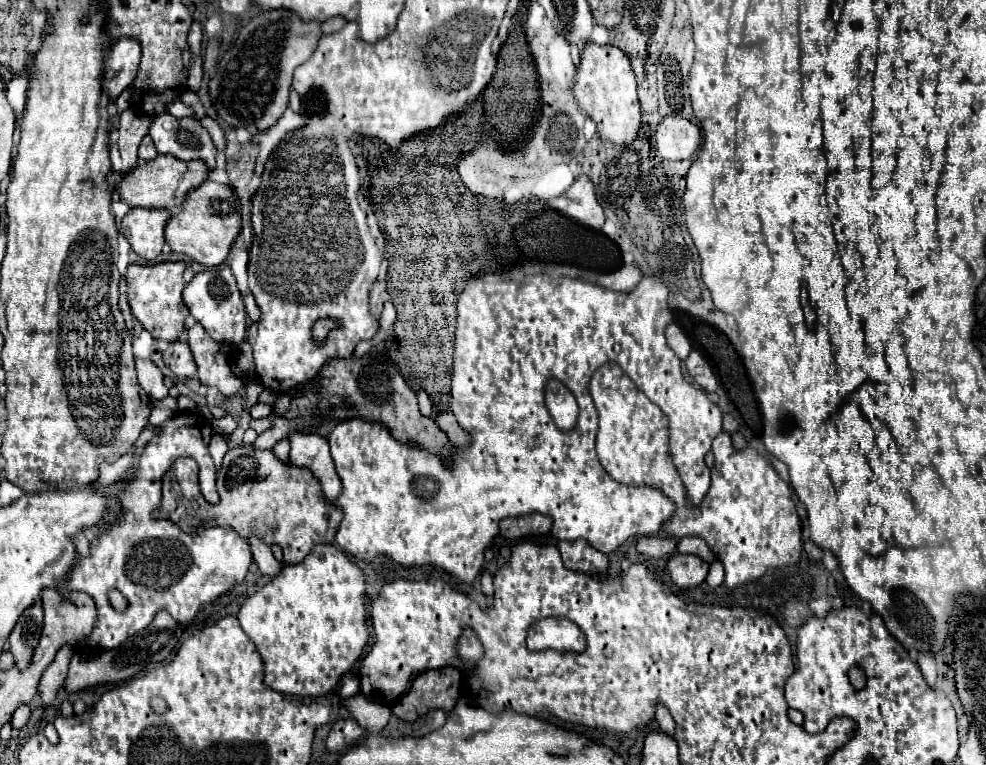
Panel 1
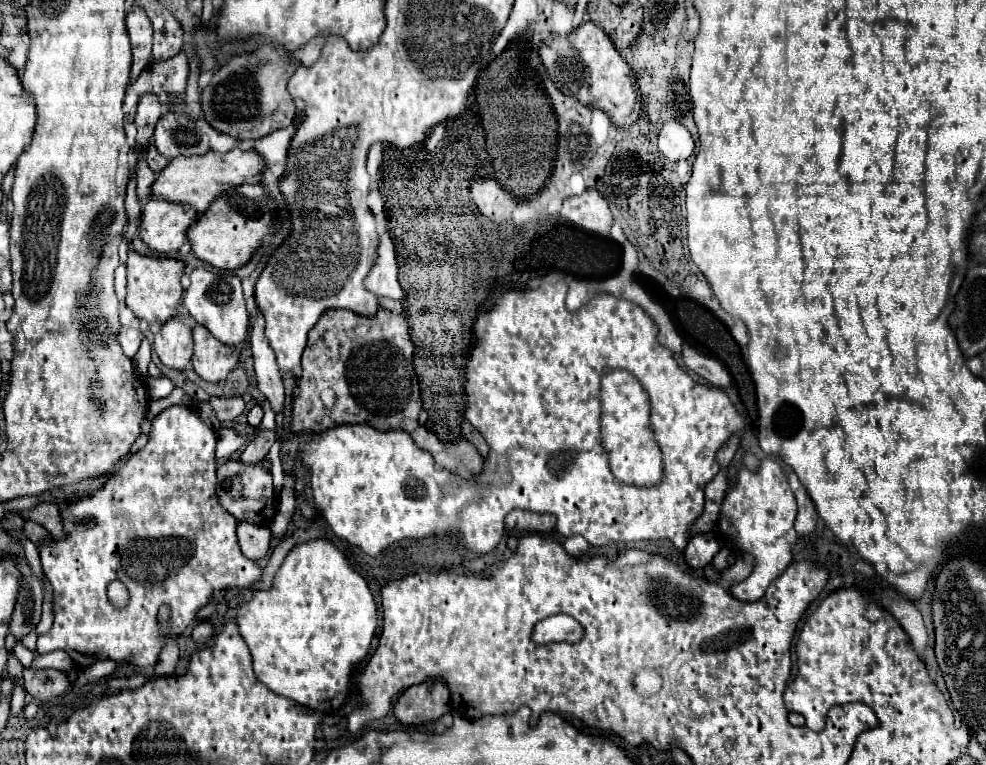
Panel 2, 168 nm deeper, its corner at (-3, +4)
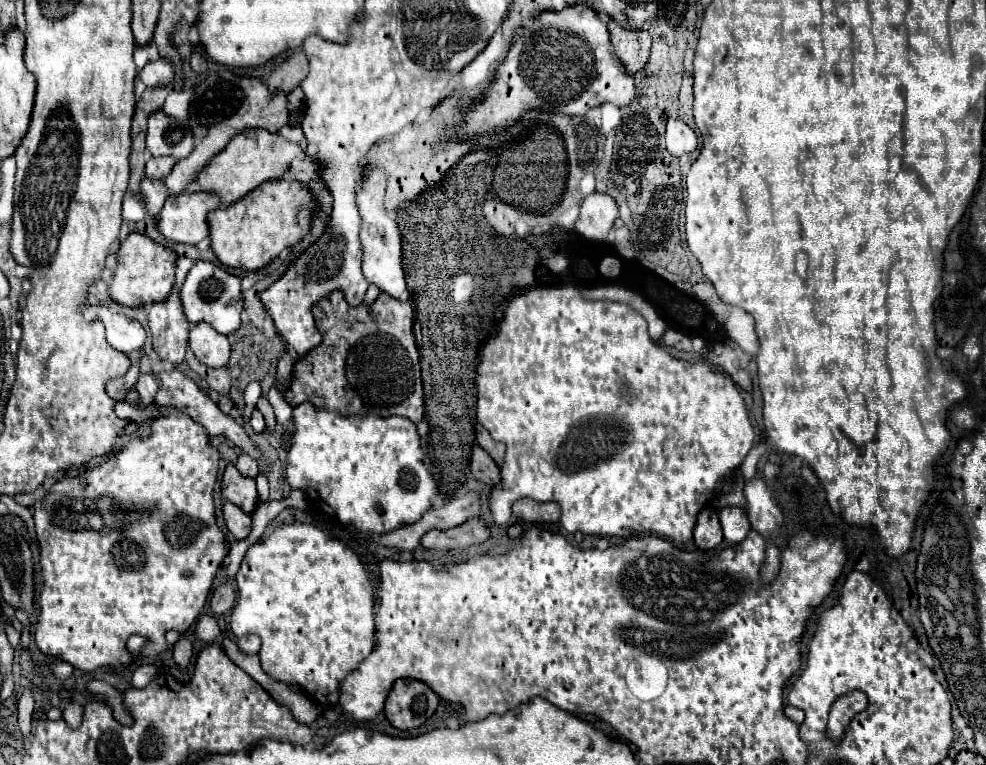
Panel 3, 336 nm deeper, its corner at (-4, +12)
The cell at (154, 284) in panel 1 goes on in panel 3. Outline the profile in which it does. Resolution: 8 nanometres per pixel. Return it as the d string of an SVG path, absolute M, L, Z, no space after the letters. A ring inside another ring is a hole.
M130 233L126 241L120 243L120 249L116 253L118 265L114 271L114 281L110 285L110 297L124 307L146 307L166 301L176 283L176 259L178 255L172 249L154 243L146 235Z

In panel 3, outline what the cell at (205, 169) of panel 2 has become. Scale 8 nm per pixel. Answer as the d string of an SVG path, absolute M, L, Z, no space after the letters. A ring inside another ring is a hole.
M248 129L230 139L224 151L220 151L212 161L196 175L194 185L200 185L200 191L214 193L220 203L226 207L236 199L244 197L248 191L256 189L260 183L268 179L280 179L282 173L288 169L292 159L304 159L306 153L300 145L286 141L278 133L268 133L264 129Z

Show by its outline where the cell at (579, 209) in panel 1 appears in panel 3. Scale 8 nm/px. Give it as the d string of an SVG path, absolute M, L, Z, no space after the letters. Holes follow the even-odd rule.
M590 193L580 205L580 217L576 221L576 231L592 241L606 239L612 229L618 211L616 201L606 193Z

